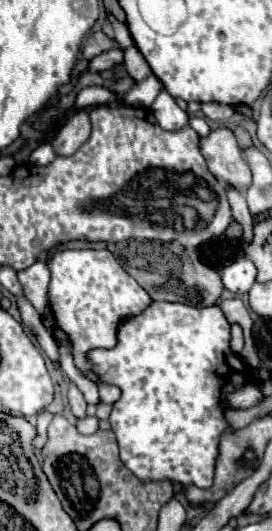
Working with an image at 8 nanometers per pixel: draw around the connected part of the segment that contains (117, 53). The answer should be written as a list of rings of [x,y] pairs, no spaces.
[[[113,48],[113,50],[107,50],[107,52],[99,54],[99,56],[95,56],[89,62],[89,70],[91,72],[101,72],[101,70],[109,70],[115,64],[121,64],[121,62],[123,62],[123,50],[121,48]]]

